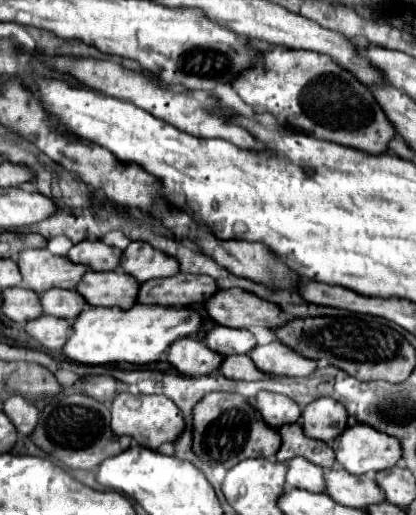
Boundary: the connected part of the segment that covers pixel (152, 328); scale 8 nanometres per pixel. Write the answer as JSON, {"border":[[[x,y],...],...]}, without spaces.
{"border":[[[133,305],[127,311],[119,307],[87,307],[71,325],[71,335],[63,345],[63,355],[69,361],[83,365],[107,365],[107,363],[153,363],[167,351],[167,347],[191,333],[197,333],[201,317],[193,309],[185,307],[155,307]]]}

